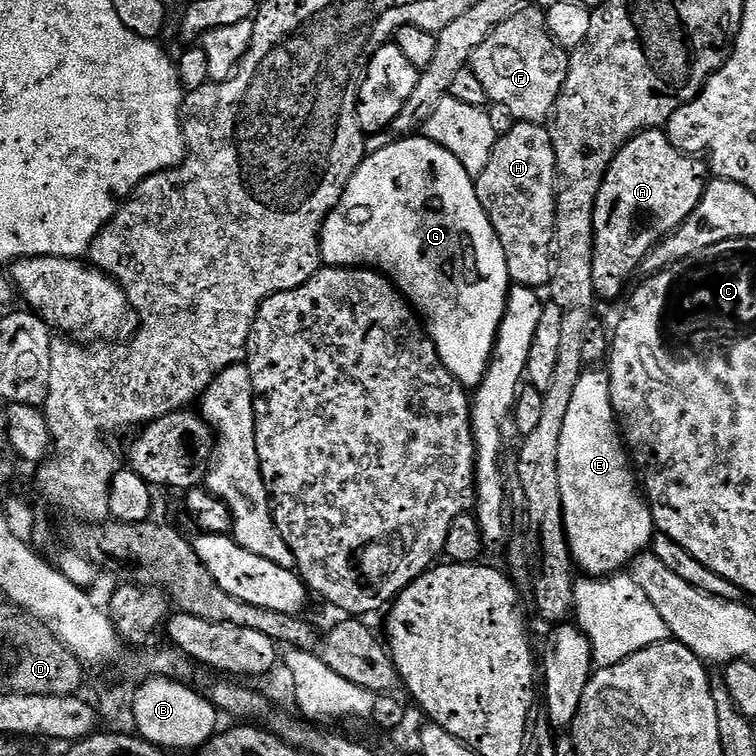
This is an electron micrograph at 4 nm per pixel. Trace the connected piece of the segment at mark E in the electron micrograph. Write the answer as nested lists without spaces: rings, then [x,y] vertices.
[[[585,370],[570,398],[570,410],[562,426],[562,442],[558,446],[558,482],[564,511],[564,529],[572,562],[585,577],[603,578],[627,569],[637,556],[651,545],[654,535],[652,509],[638,487],[638,476],[621,435],[615,411],[611,406],[609,373]]]

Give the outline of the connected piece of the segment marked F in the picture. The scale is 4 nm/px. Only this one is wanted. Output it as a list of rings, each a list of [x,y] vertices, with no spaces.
[[[535,6],[522,8],[490,33],[478,46],[478,50],[472,55],[470,67],[482,82],[487,99],[493,104],[501,104],[516,122],[525,124],[539,124],[547,121],[553,115],[556,100],[560,97],[560,91],[564,89],[566,74],[568,73],[569,53],[556,43],[548,29],[548,18],[543,11]]]

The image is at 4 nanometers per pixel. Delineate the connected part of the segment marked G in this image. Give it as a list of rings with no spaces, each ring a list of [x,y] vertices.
[[[412,134],[407,138],[393,139],[386,147],[379,148],[376,152],[367,153],[364,161],[358,166],[358,170],[350,178],[338,206],[333,208],[331,214],[324,219],[324,226],[320,231],[320,259],[330,268],[362,268],[375,270],[380,275],[387,276],[395,284],[401,296],[418,313],[424,327],[428,329],[428,336],[434,342],[446,370],[450,370],[450,374],[454,374],[454,378],[458,383],[464,385],[465,389],[475,390],[482,383],[487,366],[491,362],[492,349],[496,344],[500,323],[503,322],[510,281],[502,242],[498,238],[486,210],[482,210],[482,202],[478,202],[476,181],[462,166],[462,162],[458,162],[458,158],[454,158],[454,154],[450,154],[450,150],[438,146],[423,134]]]

